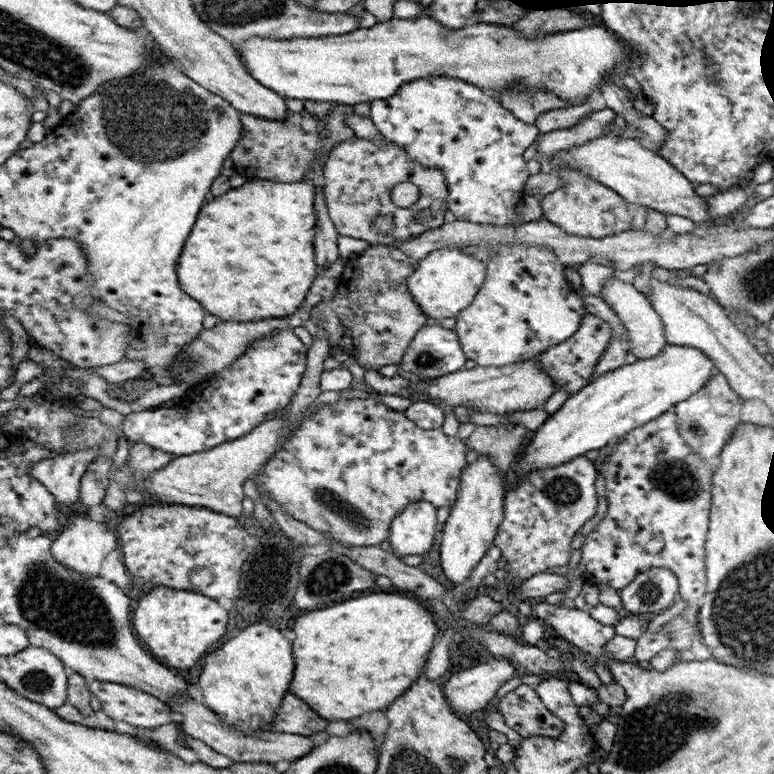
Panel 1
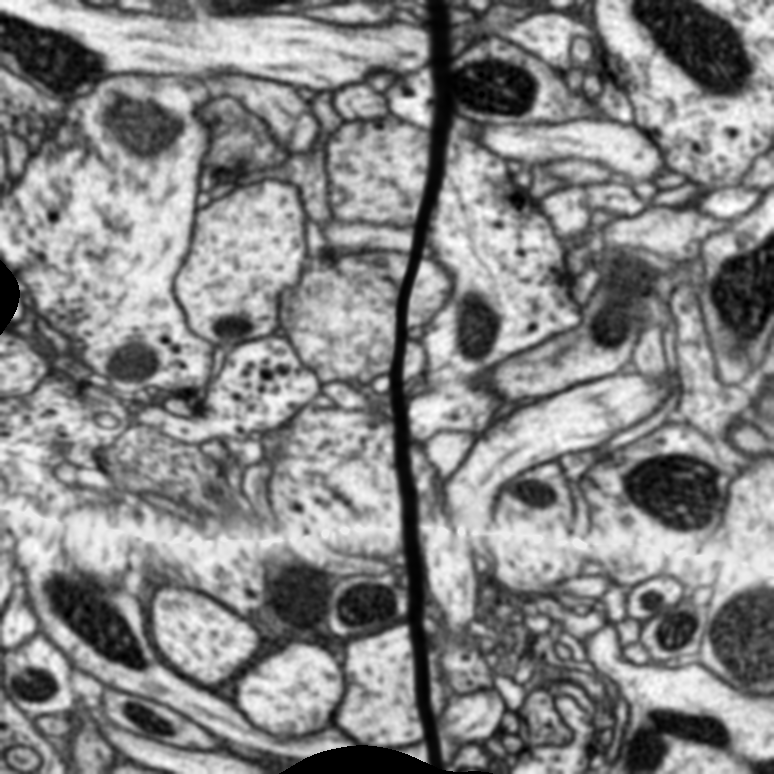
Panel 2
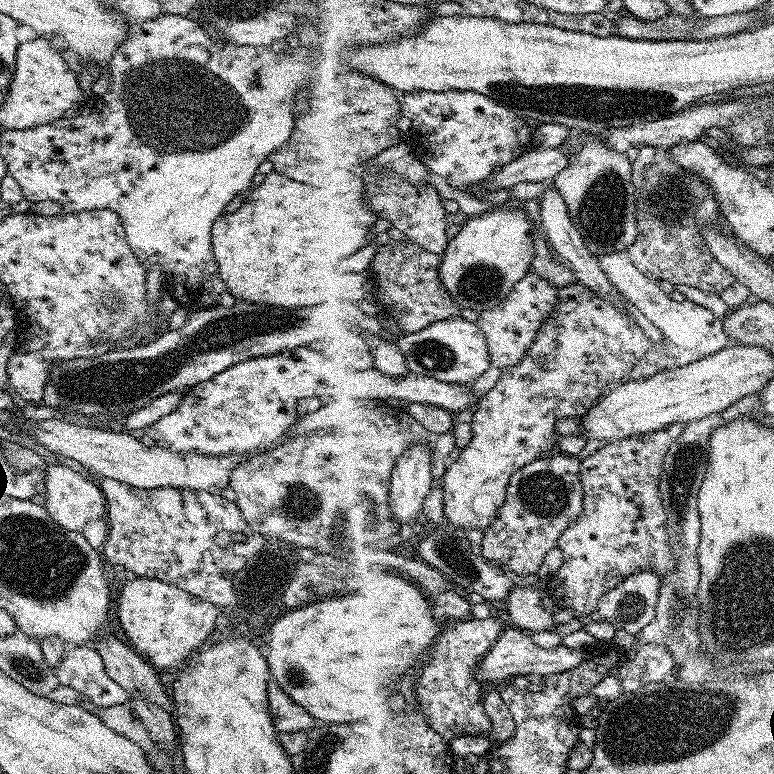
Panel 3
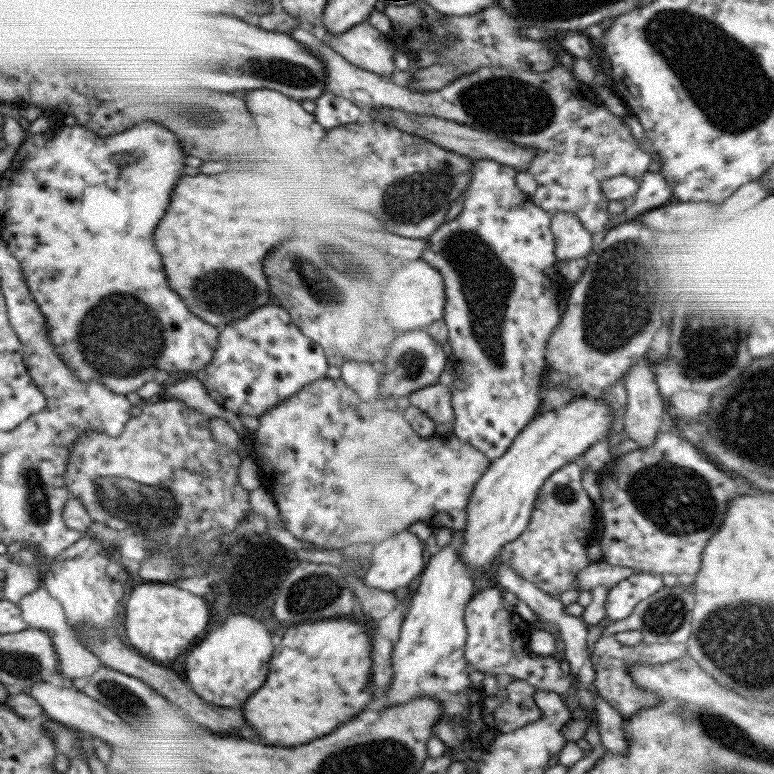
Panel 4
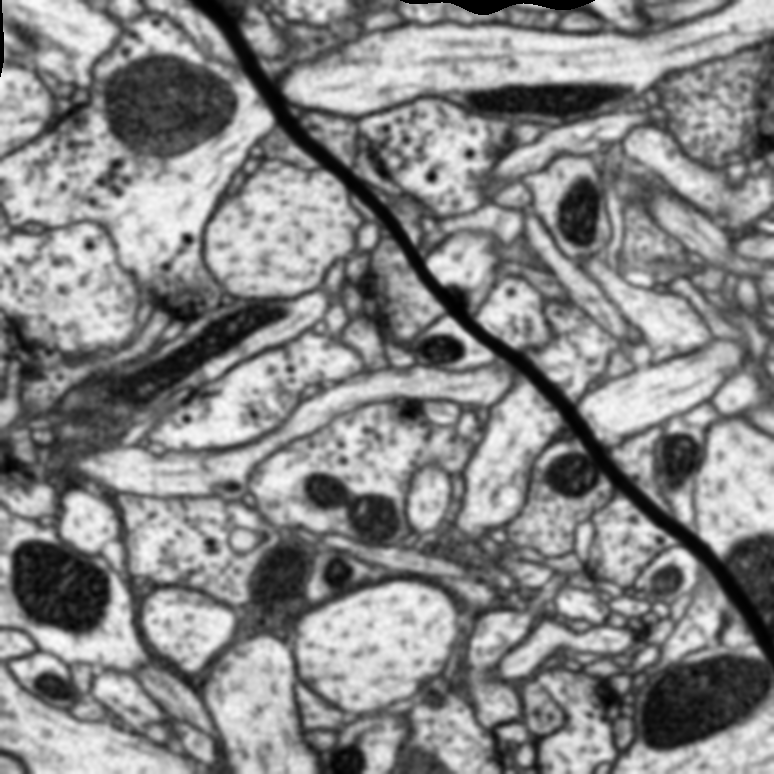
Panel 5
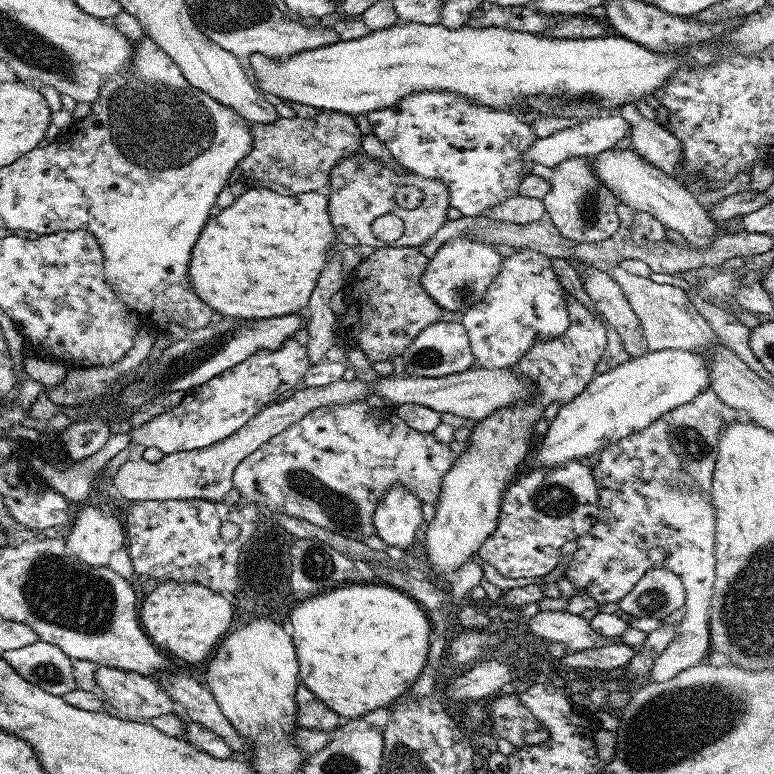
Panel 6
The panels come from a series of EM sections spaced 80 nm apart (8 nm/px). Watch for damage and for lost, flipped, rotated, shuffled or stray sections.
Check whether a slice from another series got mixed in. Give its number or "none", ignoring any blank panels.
none

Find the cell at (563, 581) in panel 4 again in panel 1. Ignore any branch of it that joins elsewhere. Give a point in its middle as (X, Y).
(544, 511)

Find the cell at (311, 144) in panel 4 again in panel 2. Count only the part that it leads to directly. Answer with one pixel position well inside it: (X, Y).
(290, 118)

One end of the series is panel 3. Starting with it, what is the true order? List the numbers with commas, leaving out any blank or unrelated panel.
3, 5, 6, 1, 2, 4

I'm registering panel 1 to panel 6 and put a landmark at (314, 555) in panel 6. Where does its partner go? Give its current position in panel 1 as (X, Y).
(329, 568)

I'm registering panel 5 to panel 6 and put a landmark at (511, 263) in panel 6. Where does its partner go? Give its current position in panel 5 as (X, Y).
(496, 280)

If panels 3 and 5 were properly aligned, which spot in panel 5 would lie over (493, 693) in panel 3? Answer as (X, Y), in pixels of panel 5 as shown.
(536, 682)

